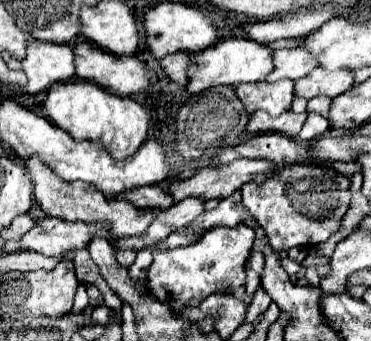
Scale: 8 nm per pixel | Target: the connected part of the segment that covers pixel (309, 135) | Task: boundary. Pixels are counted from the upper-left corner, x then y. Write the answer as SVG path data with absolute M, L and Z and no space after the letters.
M307 113L307 119L305 119L305 125L301 129L301 133L297 135L299 141L313 141L317 137L321 137L323 133L327 133L329 129L329 121L317 113Z

